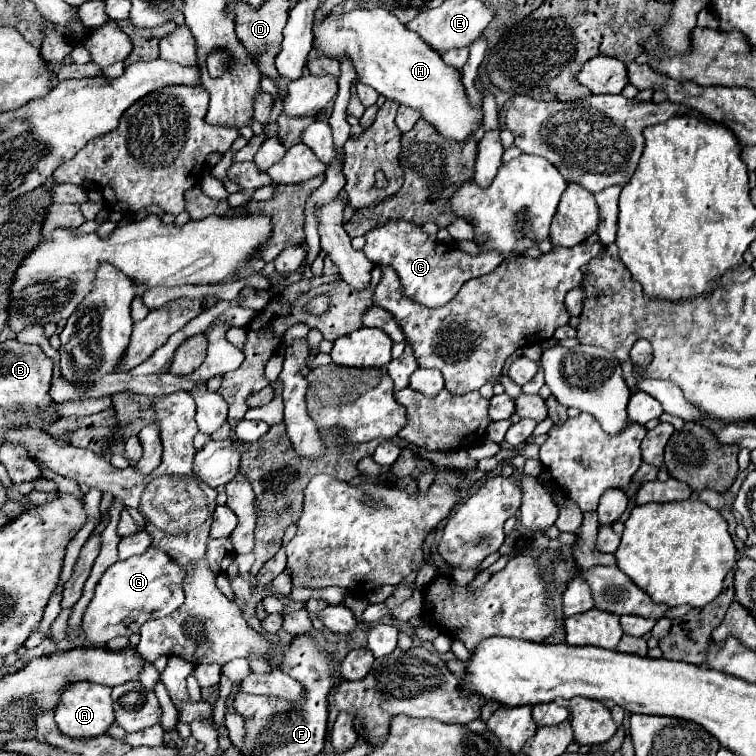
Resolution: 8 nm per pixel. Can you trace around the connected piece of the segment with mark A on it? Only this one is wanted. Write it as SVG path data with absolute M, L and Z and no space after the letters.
M93 682L69 684L55 706L55 722L59 730L71 738L89 738L89 736L105 734L107 728L115 722L113 706L111 706L111 688Z

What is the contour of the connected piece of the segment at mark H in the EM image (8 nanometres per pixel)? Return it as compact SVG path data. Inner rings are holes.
M357 8L343 16L329 14L315 28L317 48L331 58L341 58L343 54L355 64L359 80L375 88L389 100L405 104L421 112L441 136L453 138L455 142L465 142L483 122L483 110L469 102L465 86L461 82L461 72L447 66L417 32L407 30L397 16L385 8Z

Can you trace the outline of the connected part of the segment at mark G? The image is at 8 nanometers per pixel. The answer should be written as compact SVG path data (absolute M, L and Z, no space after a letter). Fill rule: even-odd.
M149 546L143 554L115 562L99 580L95 596L85 610L83 632L87 640L107 644L115 636L131 636L133 632L139 632L139 628L149 620L169 616L185 600L183 580L185 568L155 546Z

